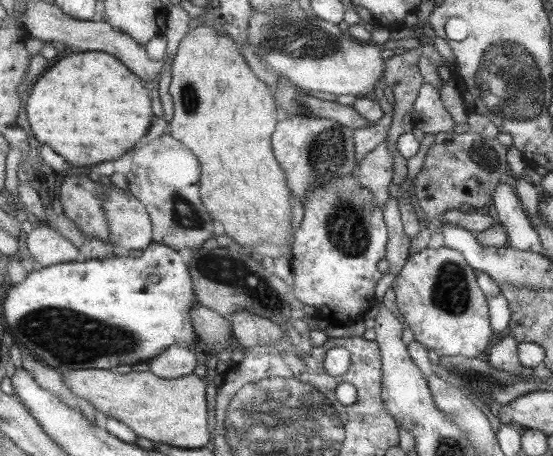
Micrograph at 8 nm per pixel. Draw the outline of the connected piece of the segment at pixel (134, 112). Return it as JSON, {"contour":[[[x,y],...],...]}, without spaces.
{"contour":[[[75,50],[72,57],[62,59],[40,83],[34,87],[28,99],[28,117],[32,123],[32,131],[38,141],[54,147],[62,157],[66,157],[71,166],[96,165],[104,161],[116,161],[126,151],[134,147],[134,143],[147,135],[152,119],[150,99],[140,79],[118,60],[116,56],[103,51],[80,52]]]}

